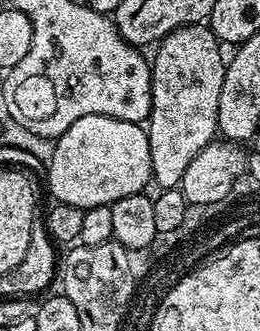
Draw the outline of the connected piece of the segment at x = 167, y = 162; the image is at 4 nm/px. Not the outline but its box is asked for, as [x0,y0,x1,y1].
[146,24,226,191]

